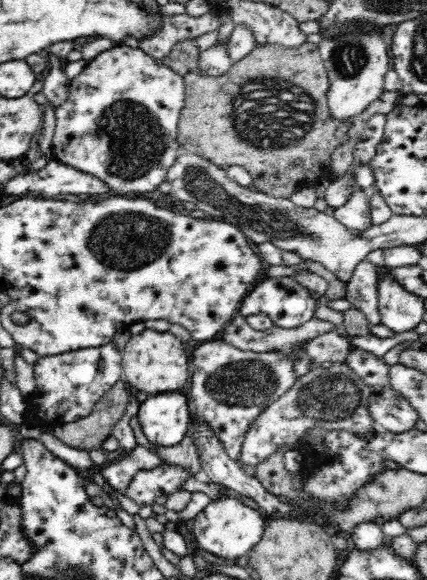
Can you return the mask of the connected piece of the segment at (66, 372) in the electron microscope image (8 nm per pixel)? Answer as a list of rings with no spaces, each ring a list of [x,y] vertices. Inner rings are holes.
[[[109,342],[99,347],[81,348],[64,354],[52,356],[39,356],[37,364],[34,366],[34,378],[36,388],[32,396],[26,398],[28,414],[24,418],[22,425],[42,428],[43,426],[54,428],[58,425],[65,425],[79,421],[92,412],[94,405],[108,392],[114,384],[123,376],[122,369],[123,351],[118,349],[114,343]]]

